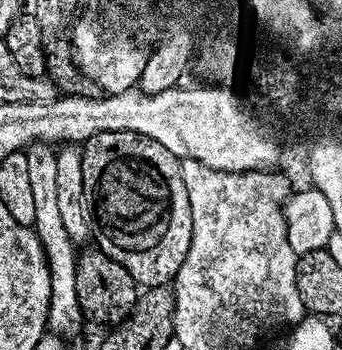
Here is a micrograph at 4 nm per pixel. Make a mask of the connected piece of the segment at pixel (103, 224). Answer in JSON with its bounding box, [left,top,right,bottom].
[82,132,193,288]

